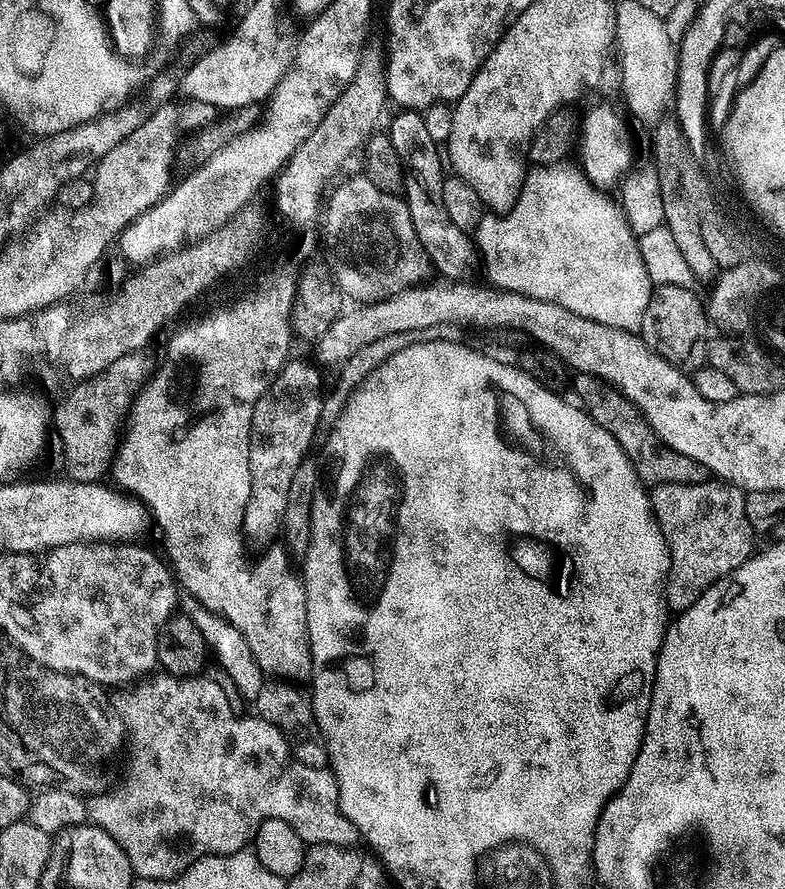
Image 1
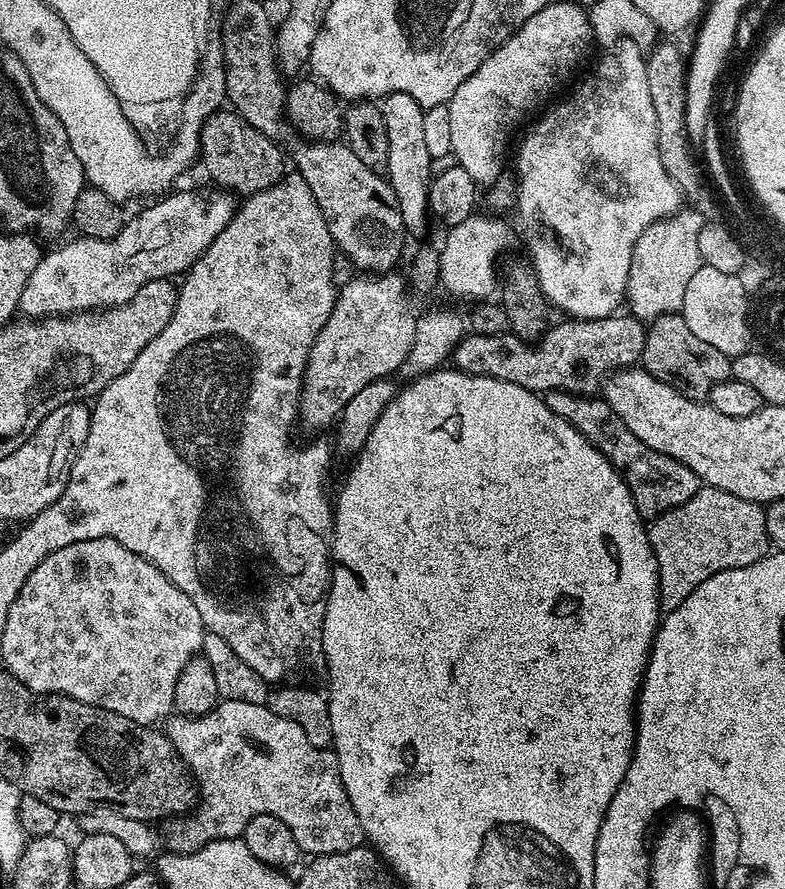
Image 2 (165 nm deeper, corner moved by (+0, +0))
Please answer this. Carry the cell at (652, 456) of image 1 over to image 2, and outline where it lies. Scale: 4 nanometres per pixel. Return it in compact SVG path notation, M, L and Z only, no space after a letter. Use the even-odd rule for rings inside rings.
M550 390L543 393L543 402L564 420L565 425L585 440L589 440L605 458L614 465L621 478L626 482L630 494L634 498L634 506L645 521L651 522L666 510L674 510L674 506L682 506L682 502L690 502L694 494L702 486L702 481L690 466L662 454L658 450L650 450L642 438L630 431L630 426L622 422L613 412L608 401L596 394L578 396L566 390Z

